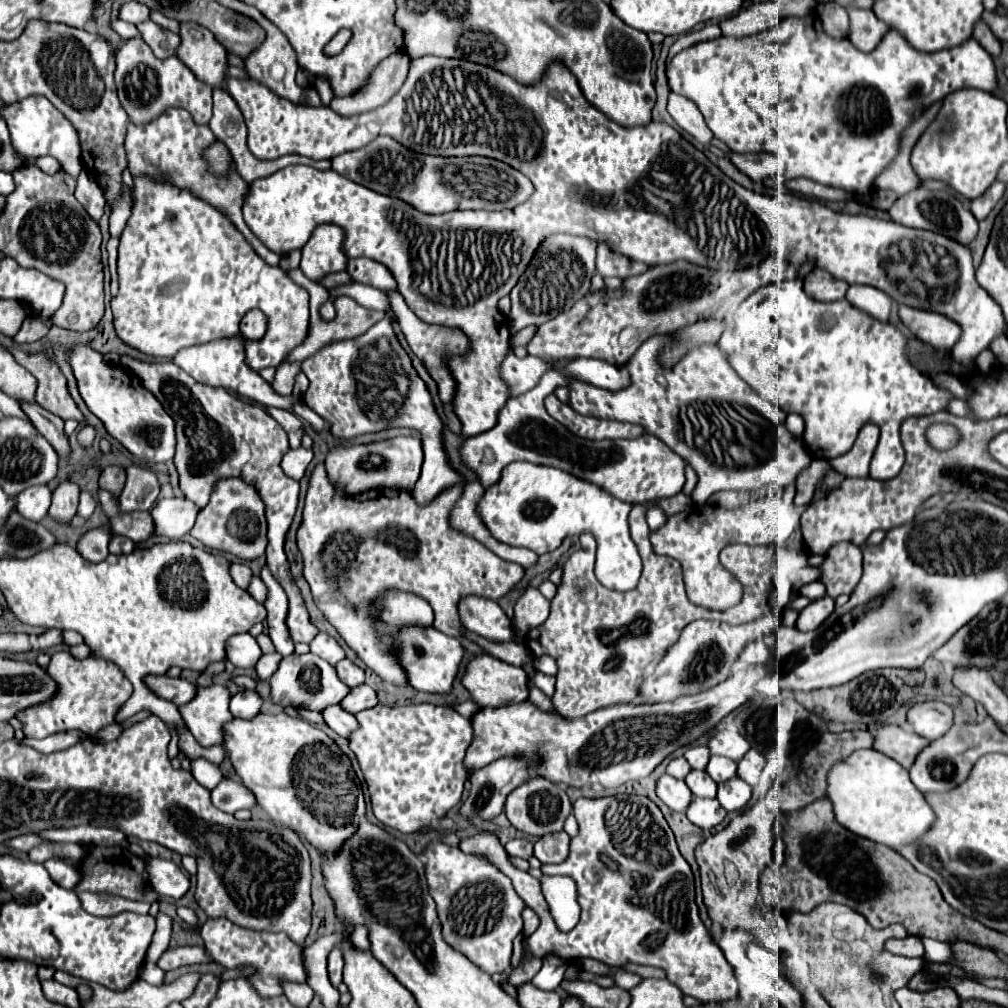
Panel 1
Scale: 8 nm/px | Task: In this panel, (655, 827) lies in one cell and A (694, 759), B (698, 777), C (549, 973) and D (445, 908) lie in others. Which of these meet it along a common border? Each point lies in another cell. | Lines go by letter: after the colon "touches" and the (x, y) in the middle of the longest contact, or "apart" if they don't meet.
A: apart
B: apart
C: touches (555, 955)
D: touches (499, 870)

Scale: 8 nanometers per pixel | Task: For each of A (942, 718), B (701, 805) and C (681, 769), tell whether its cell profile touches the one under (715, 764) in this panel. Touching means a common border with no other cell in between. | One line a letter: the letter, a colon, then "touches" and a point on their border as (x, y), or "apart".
A: apart
B: apart
C: apart

